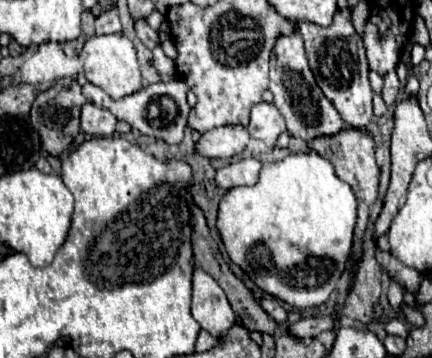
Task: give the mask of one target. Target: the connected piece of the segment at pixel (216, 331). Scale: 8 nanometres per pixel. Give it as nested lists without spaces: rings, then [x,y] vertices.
[[[200,266],[192,272],[192,316],[212,336],[224,336],[236,322],[224,290]]]

